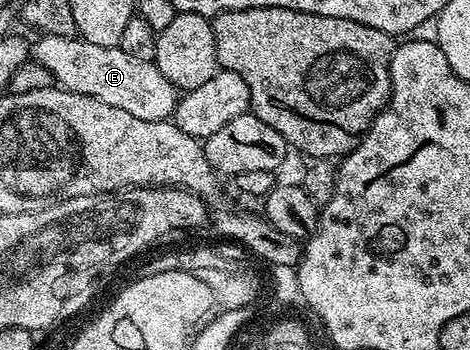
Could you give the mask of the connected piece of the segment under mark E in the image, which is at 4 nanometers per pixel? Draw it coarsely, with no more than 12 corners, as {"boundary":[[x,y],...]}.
{"boundary":[[45,34],[33,46],[62,89],[174,115],[180,91],[118,45]]}

